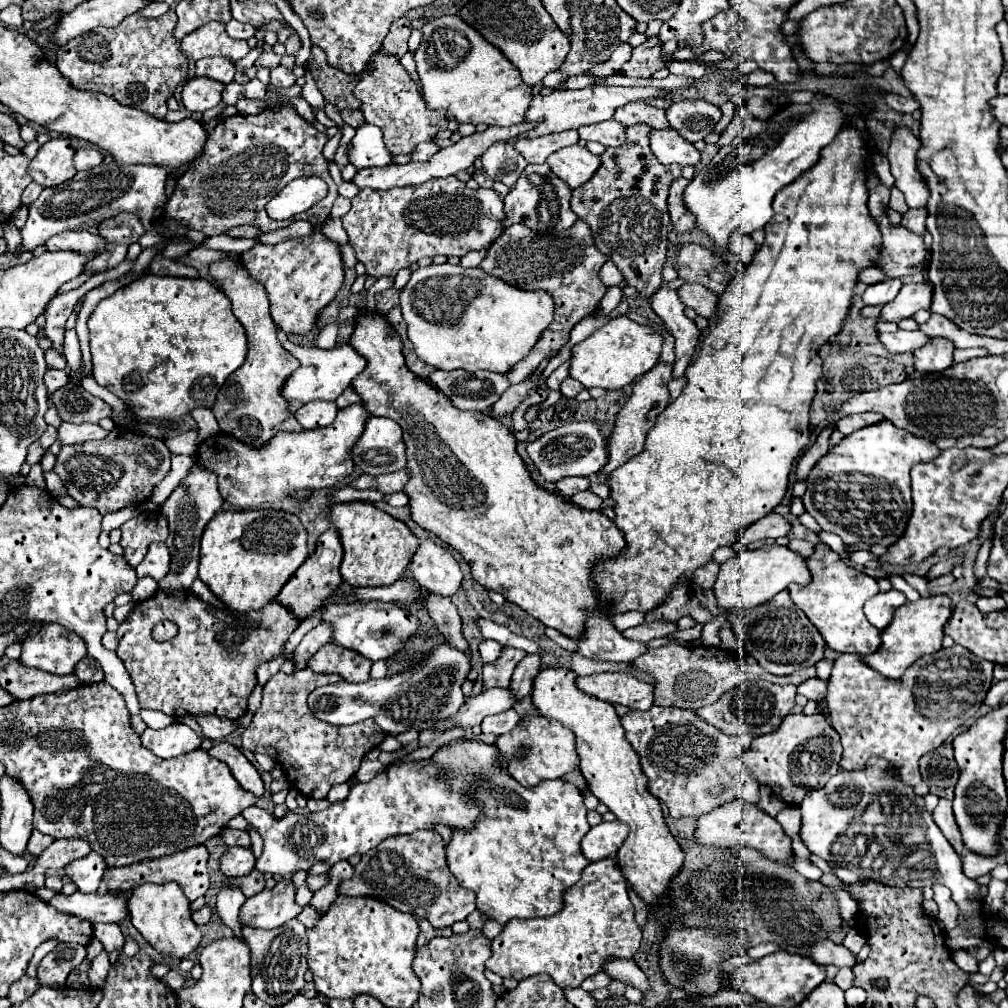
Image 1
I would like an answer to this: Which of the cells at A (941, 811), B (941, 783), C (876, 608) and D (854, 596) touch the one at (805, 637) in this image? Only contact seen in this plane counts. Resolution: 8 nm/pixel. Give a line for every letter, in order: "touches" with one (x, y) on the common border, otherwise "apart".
A: apart
B: apart
C: apart
D: touches (812, 623)

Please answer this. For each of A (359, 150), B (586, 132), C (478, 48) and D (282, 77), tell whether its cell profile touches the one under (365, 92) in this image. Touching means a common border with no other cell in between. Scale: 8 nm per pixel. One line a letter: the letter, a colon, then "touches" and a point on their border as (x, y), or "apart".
A: touches (382, 136)
B: apart
C: touches (432, 109)
D: apart

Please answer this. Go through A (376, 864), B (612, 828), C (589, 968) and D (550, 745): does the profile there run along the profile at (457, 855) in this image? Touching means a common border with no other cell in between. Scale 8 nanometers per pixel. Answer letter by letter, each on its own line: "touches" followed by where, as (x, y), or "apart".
A: touches (456, 878)
B: touches (580, 846)
C: touches (553, 913)
D: touches (531, 785)

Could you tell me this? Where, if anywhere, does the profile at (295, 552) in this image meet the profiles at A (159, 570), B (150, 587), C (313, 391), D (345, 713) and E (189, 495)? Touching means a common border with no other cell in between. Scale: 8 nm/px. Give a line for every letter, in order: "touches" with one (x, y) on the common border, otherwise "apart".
A: apart
B: apart
C: apart
D: apart
E: touches (200, 540)

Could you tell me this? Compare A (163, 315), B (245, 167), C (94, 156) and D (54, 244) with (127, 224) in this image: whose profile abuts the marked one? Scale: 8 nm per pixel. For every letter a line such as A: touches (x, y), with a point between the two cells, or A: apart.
A: apart
B: apart
C: apart
D: touches (106, 244)

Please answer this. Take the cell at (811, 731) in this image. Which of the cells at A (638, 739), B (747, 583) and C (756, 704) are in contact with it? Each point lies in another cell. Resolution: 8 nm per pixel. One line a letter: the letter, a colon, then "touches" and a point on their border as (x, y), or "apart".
A: touches (748, 746)
B: apart
C: touches (772, 731)

